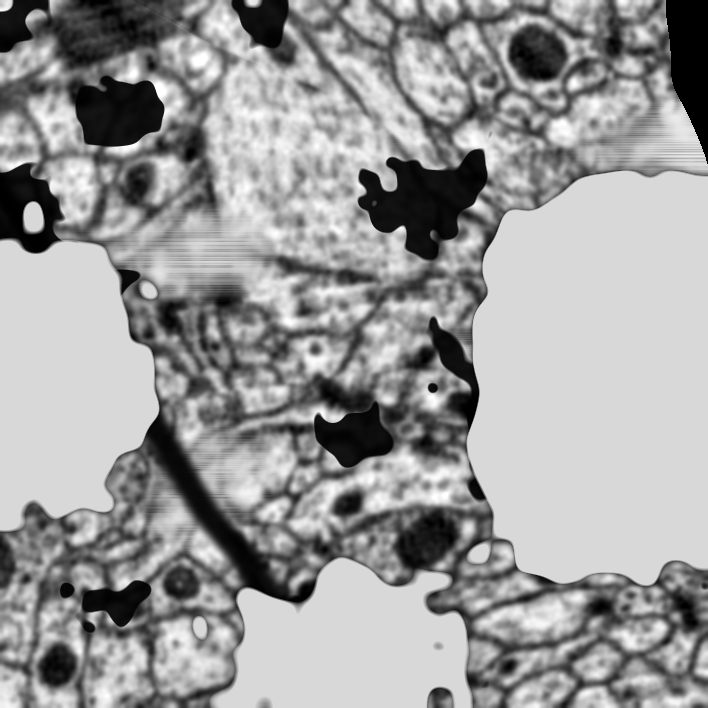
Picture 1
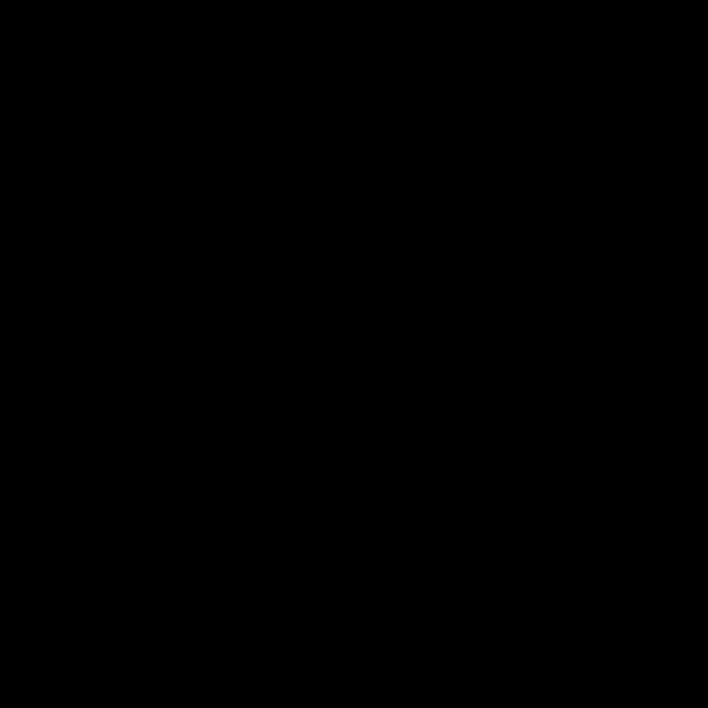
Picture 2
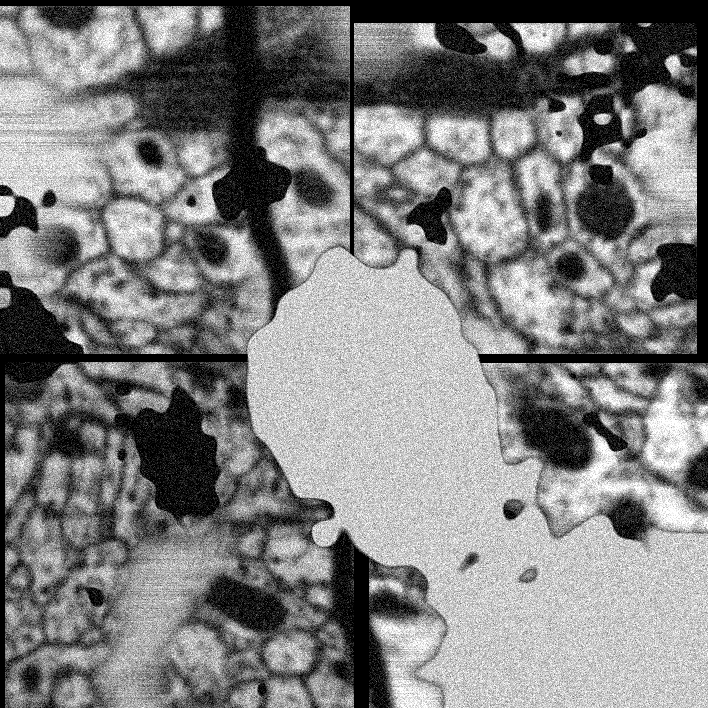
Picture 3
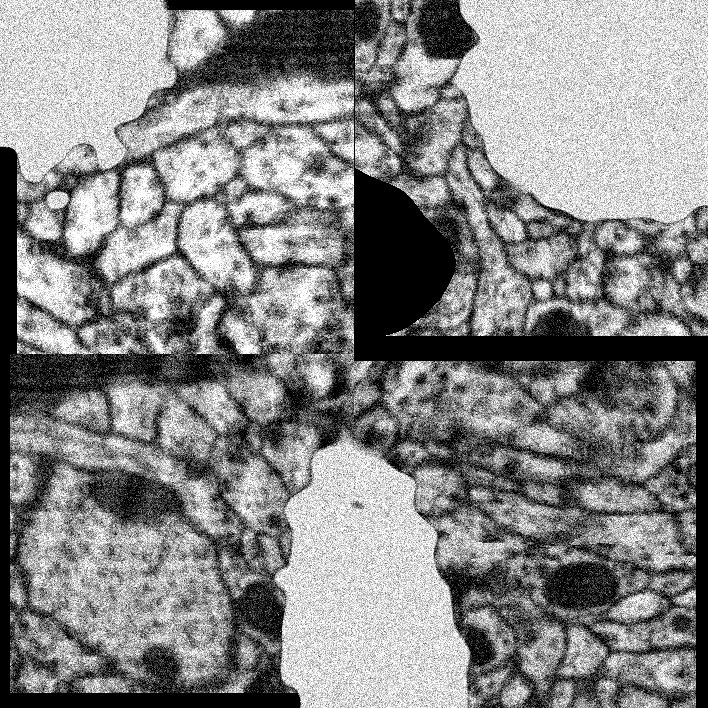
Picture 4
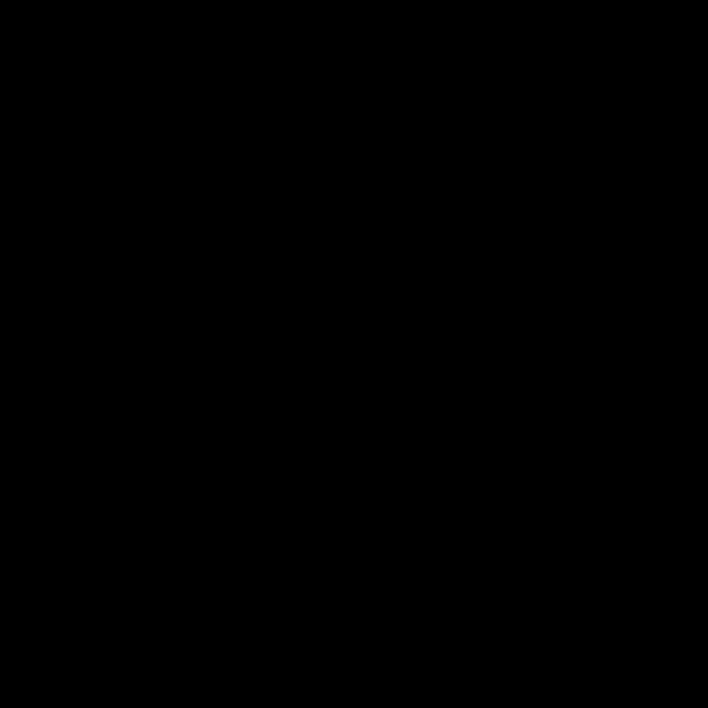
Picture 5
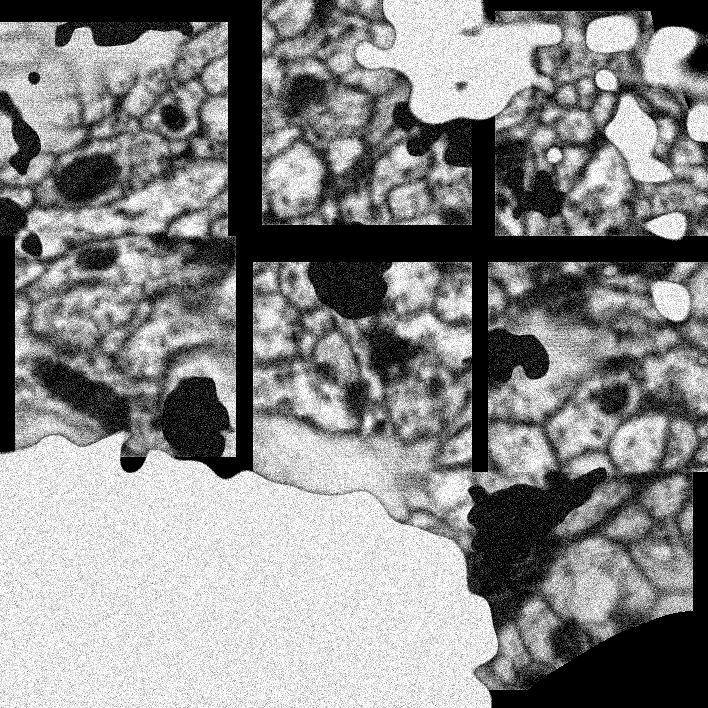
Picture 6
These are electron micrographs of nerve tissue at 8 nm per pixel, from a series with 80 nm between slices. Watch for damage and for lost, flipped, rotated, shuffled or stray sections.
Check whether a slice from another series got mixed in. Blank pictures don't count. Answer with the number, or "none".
none

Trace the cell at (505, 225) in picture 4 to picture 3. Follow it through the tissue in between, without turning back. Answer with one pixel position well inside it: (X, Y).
(72, 692)

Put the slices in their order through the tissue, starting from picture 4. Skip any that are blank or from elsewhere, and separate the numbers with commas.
4, 6, 1, 3

